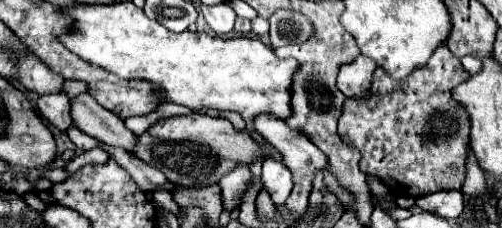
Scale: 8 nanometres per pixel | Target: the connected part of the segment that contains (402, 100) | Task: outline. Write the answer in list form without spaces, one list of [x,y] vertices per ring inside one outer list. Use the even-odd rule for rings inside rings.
[[[439,47],[429,63],[421,67],[421,71],[415,71],[413,75],[405,79],[389,79],[385,71],[379,67],[373,73],[373,87],[371,95],[365,99],[347,99],[343,105],[343,113],[339,117],[339,135],[345,143],[351,143],[359,149],[361,161],[359,169],[365,175],[373,175],[381,179],[391,193],[397,197],[421,197],[443,189],[455,189],[461,191],[465,183],[465,161],[467,161],[467,147],[469,147],[469,115],[461,103],[455,105],[451,97],[451,89],[459,83],[469,79],[469,73],[463,69],[459,59],[453,59],[451,51],[447,47]],[[455,113],[457,113],[457,125],[463,125],[463,139],[459,137],[459,127],[455,129]],[[447,129],[447,137],[427,137],[429,131],[443,131]]]

